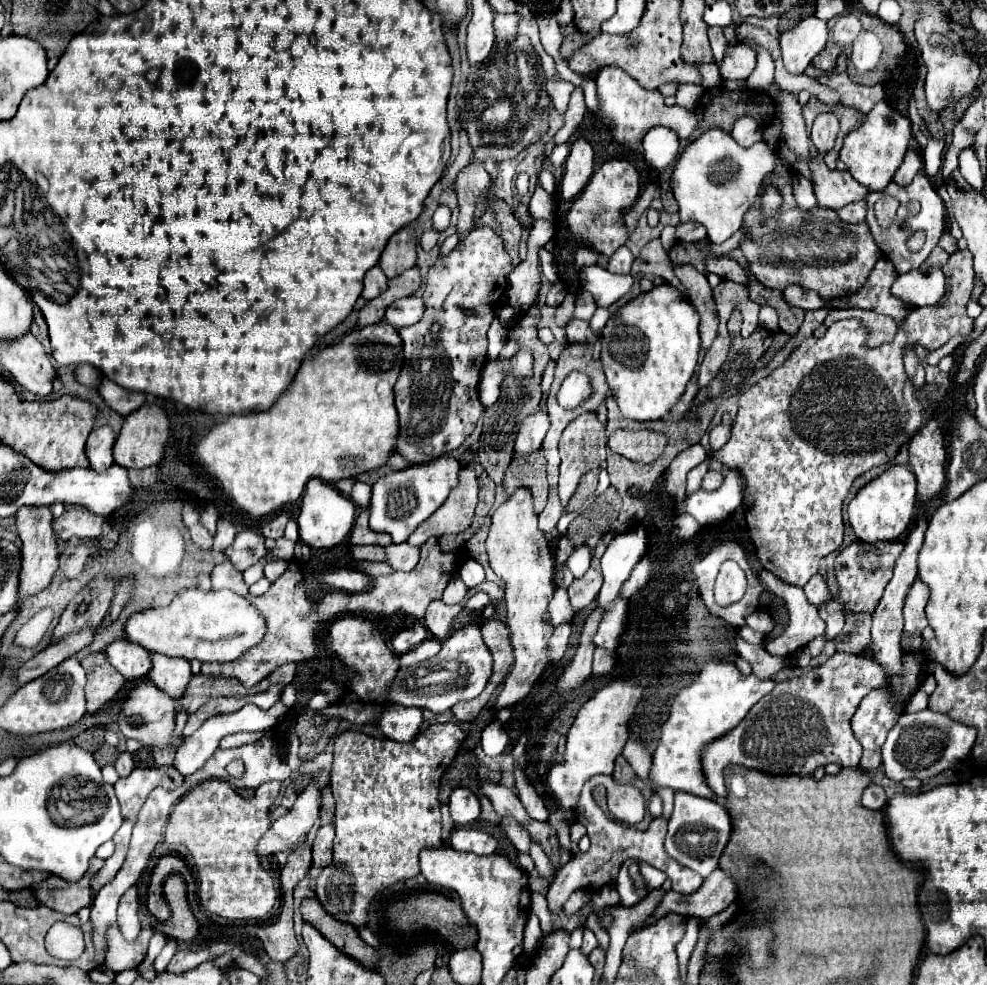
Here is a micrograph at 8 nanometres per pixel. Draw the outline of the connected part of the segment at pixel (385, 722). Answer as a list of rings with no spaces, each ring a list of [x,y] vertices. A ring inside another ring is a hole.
[[[384,707],[380,717],[376,719],[376,727],[392,741],[412,741],[412,737],[420,731],[422,711],[418,707]]]

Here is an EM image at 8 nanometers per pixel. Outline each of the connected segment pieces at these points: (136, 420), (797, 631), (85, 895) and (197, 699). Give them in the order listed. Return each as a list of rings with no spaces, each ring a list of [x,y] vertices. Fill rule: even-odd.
[[[144,403],[140,409],[124,417],[120,435],[114,443],[114,463],[122,467],[136,467],[136,469],[156,465],[162,459],[164,443],[168,441],[168,437],[170,437],[170,431],[168,431],[166,413],[154,403]]]
[[[765,569],[759,572],[759,578],[772,593],[782,597],[789,614],[786,631],[764,643],[764,649],[770,655],[790,657],[792,653],[808,645],[812,637],[824,633],[826,625],[818,615],[818,607],[807,600],[802,588],[784,583]]]
[[[94,857],[90,861],[90,867],[88,867],[86,875],[80,881],[64,881],[62,877],[50,875],[50,881],[34,887],[36,899],[42,905],[46,905],[54,911],[66,913],[66,915],[72,915],[82,907],[90,907],[90,903],[94,899],[90,879],[102,869],[102,865],[104,865],[104,861]]]
[[[194,675],[184,697],[182,697],[182,709],[186,709],[188,713],[200,709],[208,697],[226,697],[226,695],[232,695],[232,697],[240,697],[240,695],[246,695],[246,693],[252,693],[248,691],[236,677],[220,677],[220,675]]]

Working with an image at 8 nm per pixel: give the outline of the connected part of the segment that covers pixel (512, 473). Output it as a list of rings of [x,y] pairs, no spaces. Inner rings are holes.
[[[542,449],[530,453],[530,455],[518,455],[506,469],[502,485],[506,487],[506,493],[514,493],[518,485],[526,485],[534,493],[534,505],[536,513],[540,513],[548,499],[548,481],[546,481],[546,457],[542,455]]]

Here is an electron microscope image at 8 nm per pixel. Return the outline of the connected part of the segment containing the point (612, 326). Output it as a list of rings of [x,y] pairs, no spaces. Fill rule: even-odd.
[[[662,283],[622,305],[602,329],[600,351],[610,393],[622,415],[634,421],[662,419],[684,393],[698,351],[698,313],[676,287]]]

